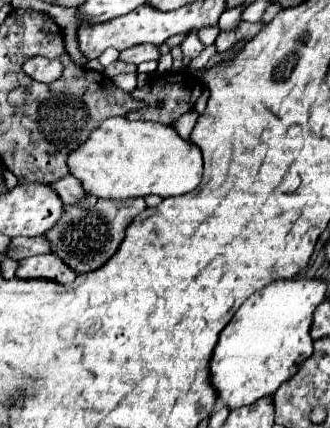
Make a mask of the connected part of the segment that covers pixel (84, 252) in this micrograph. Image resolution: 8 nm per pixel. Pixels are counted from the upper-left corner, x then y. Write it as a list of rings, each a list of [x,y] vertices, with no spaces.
[[[87,195],[75,205],[67,205],[63,217],[59,223],[49,229],[45,235],[51,239],[51,249],[53,253],[61,255],[69,267],[73,267],[77,273],[87,273],[95,271],[101,267],[119,247],[123,241],[123,229],[133,221],[133,217],[143,211],[143,201],[141,199],[125,199],[125,201],[115,201],[115,199],[97,199],[95,195]]]

